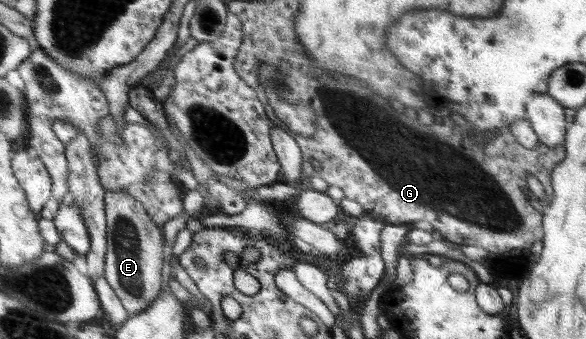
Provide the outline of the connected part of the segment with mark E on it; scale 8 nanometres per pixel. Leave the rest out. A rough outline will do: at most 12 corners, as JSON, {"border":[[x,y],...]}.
{"border":[[104,193],[104,276],[129,316],[161,291],[163,230]]}

